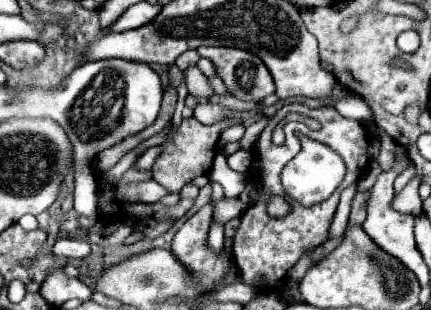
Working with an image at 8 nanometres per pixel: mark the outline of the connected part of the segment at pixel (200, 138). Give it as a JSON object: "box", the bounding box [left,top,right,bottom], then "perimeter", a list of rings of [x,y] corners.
{"box":[152,118,242,192],"perimeter":[[[194,118],[182,120],[182,124],[178,128],[172,128],[170,136],[162,144],[164,146],[164,152],[160,154],[160,158],[152,166],[154,180],[160,186],[164,186],[166,190],[170,190],[170,192],[180,192],[180,188],[186,182],[190,182],[192,178],[202,176],[202,174],[208,174],[210,168],[212,168],[214,156],[216,156],[216,144],[218,144],[220,134],[226,128],[236,126],[236,124],[242,124],[242,120],[238,120],[238,118],[226,118],[226,120],[222,120],[218,124],[212,124],[212,126],[204,126],[198,120],[194,120]]]}

